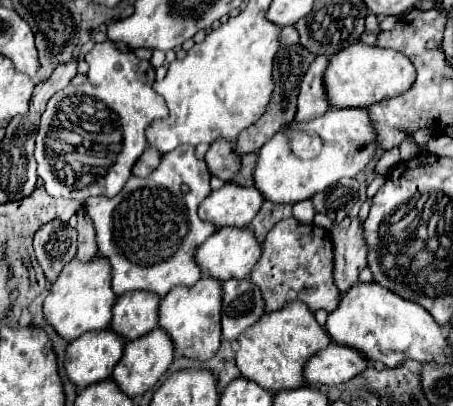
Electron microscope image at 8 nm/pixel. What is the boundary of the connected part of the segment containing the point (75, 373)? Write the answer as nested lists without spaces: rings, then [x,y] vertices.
[[[113,330],[87,332],[73,340],[65,352],[65,374],[83,390],[95,382],[111,378],[113,366],[123,354],[123,340]]]

